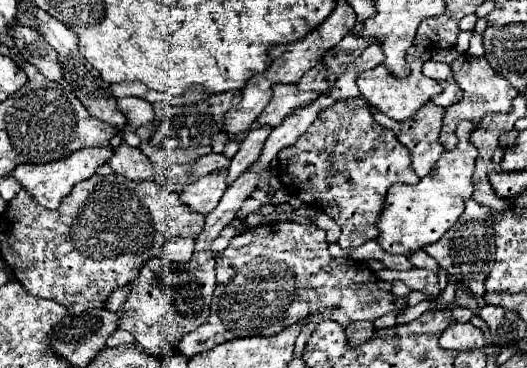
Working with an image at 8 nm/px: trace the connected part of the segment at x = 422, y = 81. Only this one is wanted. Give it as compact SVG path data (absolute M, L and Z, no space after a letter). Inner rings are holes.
M409 56L407 62L409 62L409 68L411 68L411 74L405 76L405 78L395 78L393 74L385 72L387 66L379 64L379 66L371 68L371 70L363 70L363 72L359 74L359 80L357 80L359 90L361 90L361 96L363 96L369 104L373 104L375 108L379 108L383 114L387 114L389 118L395 118L395 120L405 120L405 118L415 116L415 112L417 112L425 102L429 102L431 96L435 96L435 94L439 94L439 92L443 90L437 80L431 80L431 78L423 76L423 72L421 72L423 60L419 60L419 58L415 58L415 56Z

